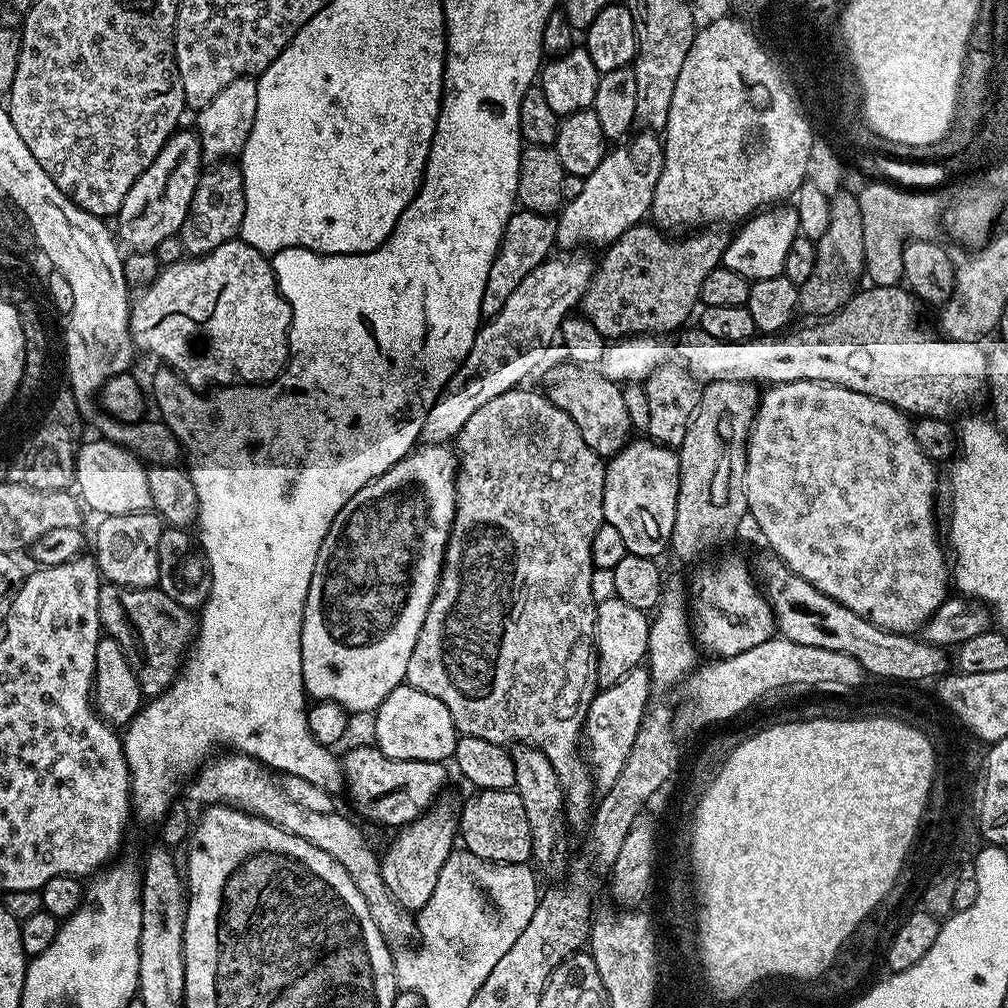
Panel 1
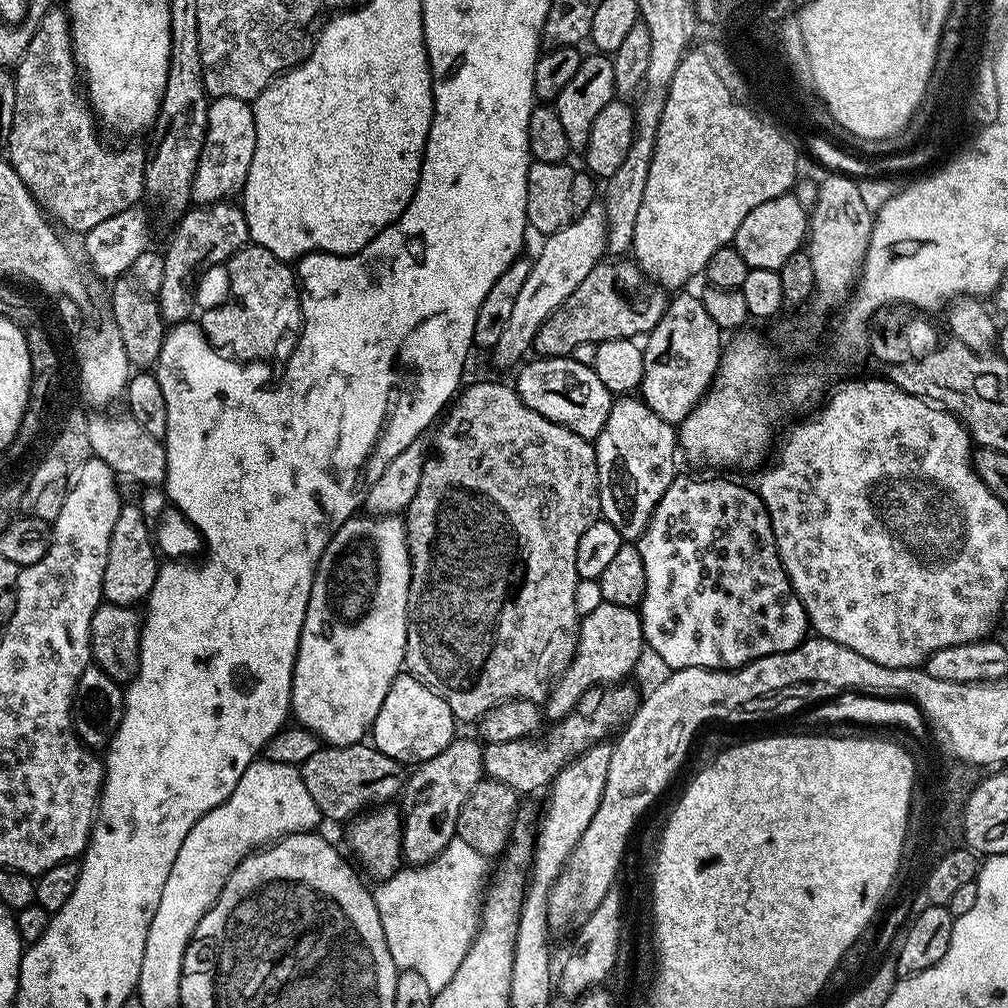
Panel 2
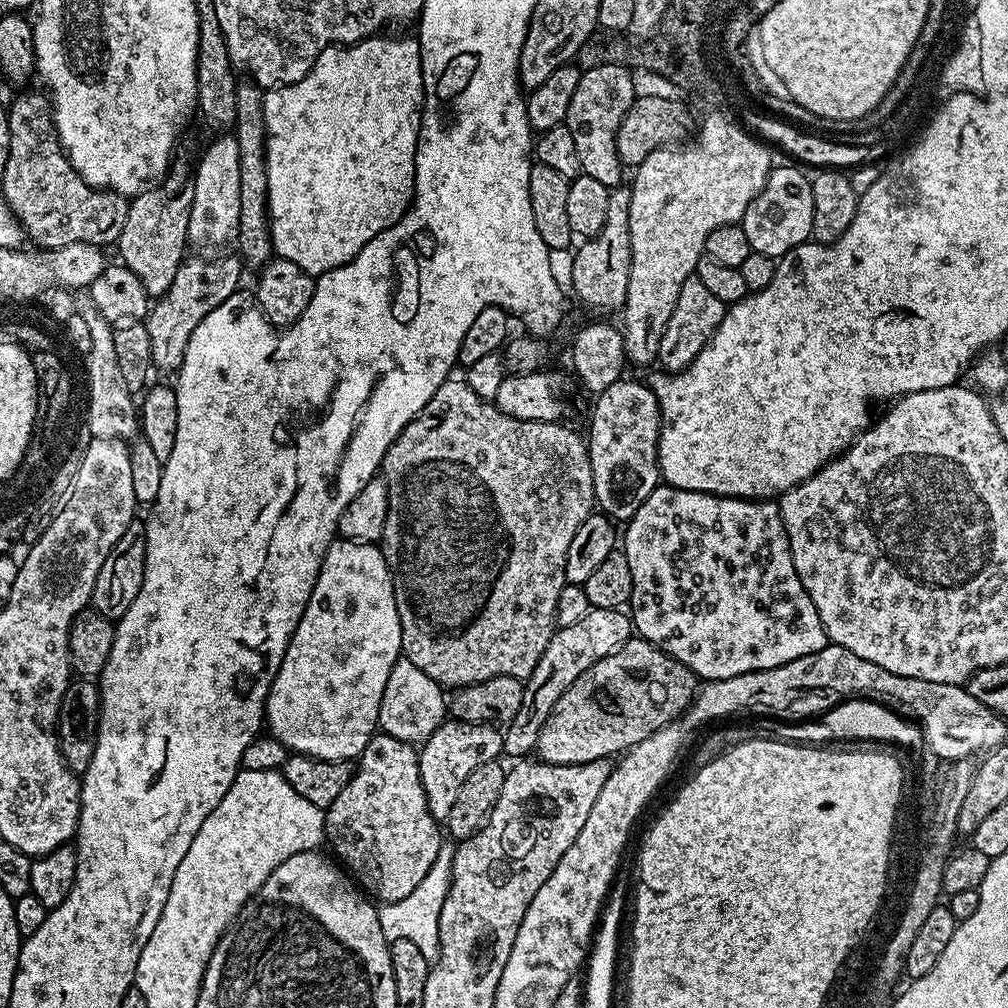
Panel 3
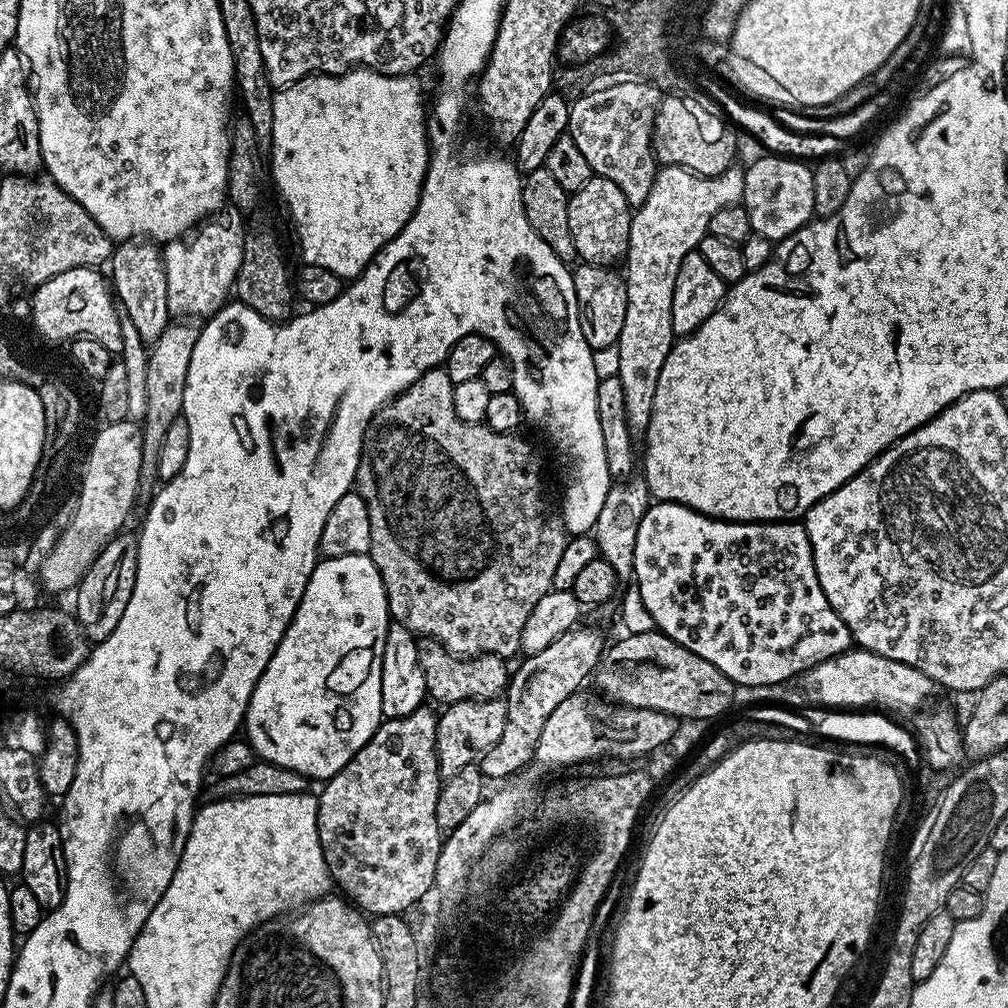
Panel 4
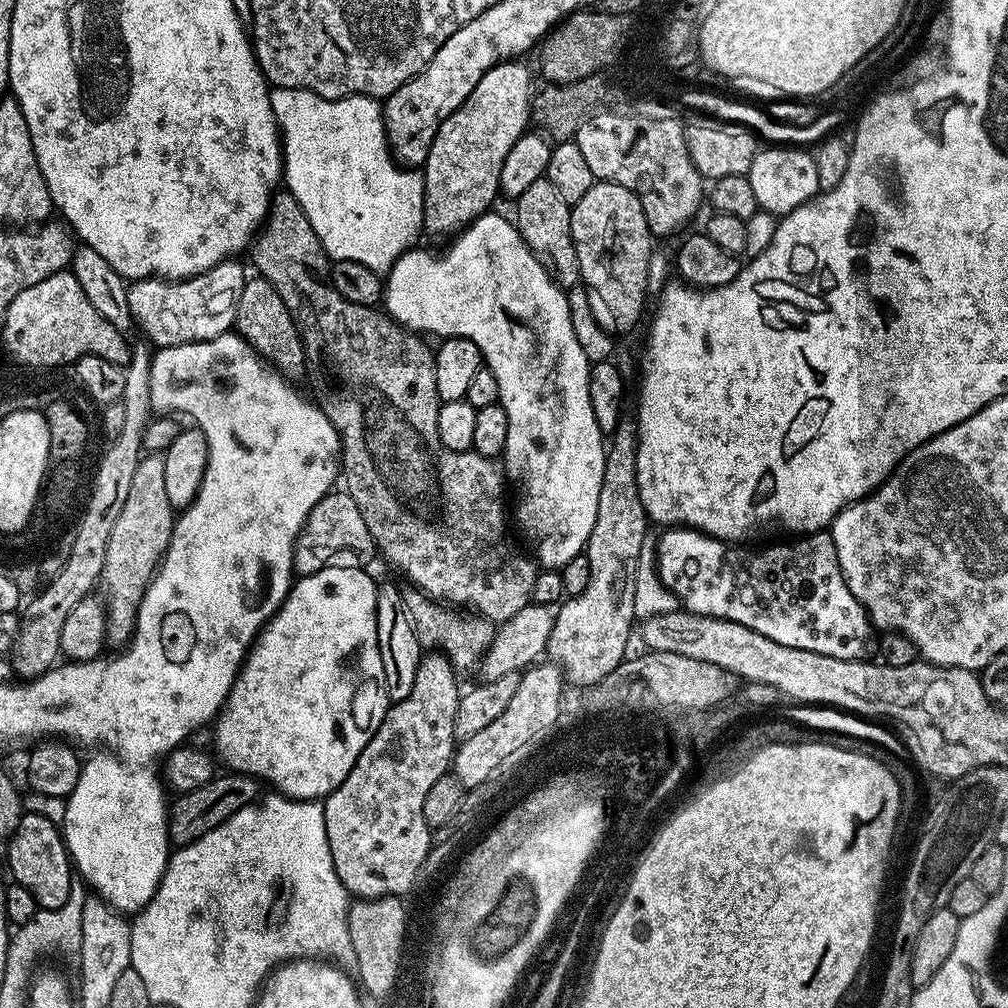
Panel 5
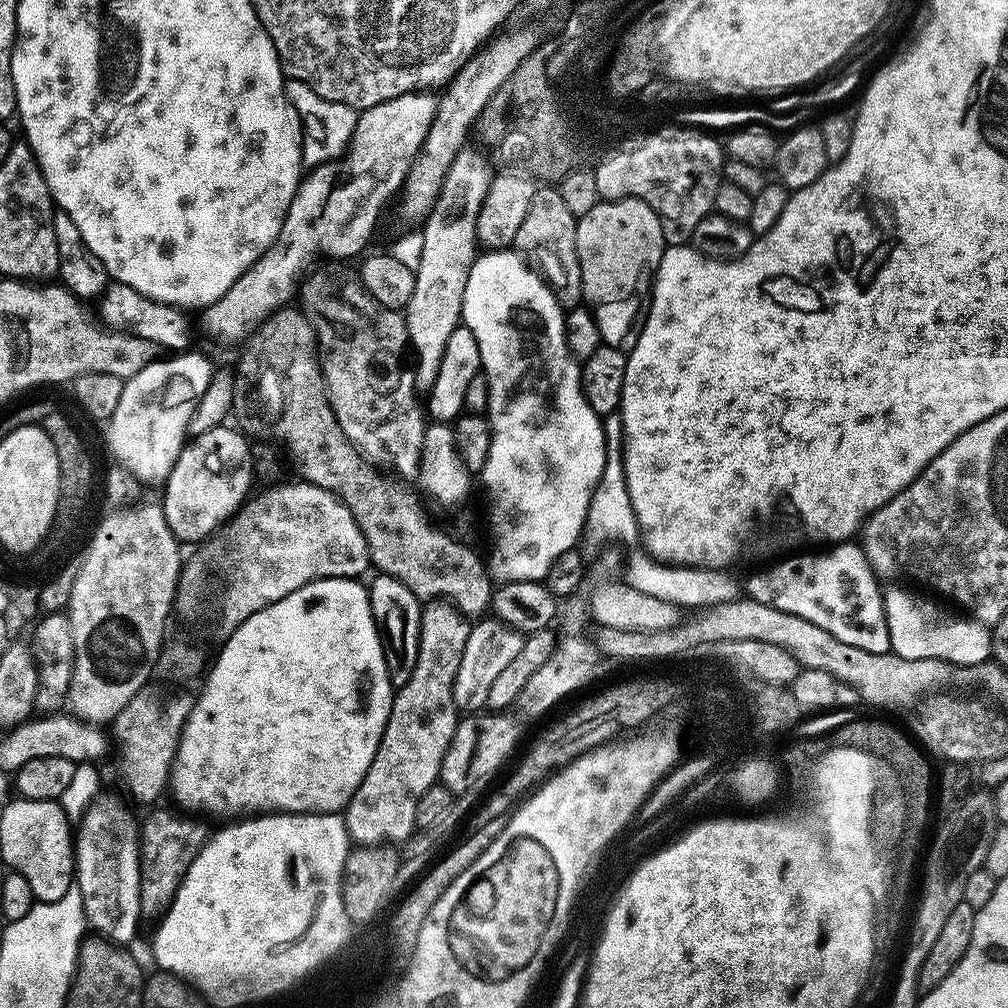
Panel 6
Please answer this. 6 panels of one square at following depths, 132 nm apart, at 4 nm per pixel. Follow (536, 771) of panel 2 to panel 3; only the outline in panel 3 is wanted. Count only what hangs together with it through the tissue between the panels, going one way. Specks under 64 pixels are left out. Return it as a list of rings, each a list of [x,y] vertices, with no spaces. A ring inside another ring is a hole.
[[[630,638],[619,650],[602,658],[589,672],[583,672],[564,691],[562,698],[554,702],[538,734],[535,755],[546,764],[558,766],[608,760],[617,754],[627,752],[638,742],[650,738],[650,734],[662,730],[667,724],[681,719],[691,706],[692,697],[697,691],[698,677],[685,664],[670,658],[670,654],[658,650],[648,640]]]

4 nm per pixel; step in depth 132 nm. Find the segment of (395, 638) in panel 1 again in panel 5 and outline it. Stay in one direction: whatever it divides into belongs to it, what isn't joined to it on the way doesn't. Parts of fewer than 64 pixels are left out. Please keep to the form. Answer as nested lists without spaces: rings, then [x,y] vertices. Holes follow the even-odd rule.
[[[329,566],[318,570],[309,576],[300,576],[288,591],[284,604],[279,608],[272,619],[264,625],[260,635],[252,641],[248,650],[248,656],[244,664],[236,674],[236,681],[230,690],[228,700],[221,708],[219,716],[214,721],[216,728],[215,755],[219,763],[224,764],[225,769],[232,772],[241,772],[243,776],[255,776],[265,785],[273,784],[279,795],[293,800],[315,800],[329,796],[335,788],[350,774],[355,766],[358,754],[370,742],[372,735],[378,730],[384,713],[390,707],[390,697],[386,690],[386,670],[382,670],[382,654],[378,646],[378,626],[376,625],[376,590],[377,581],[372,581],[364,573],[365,569],[360,566]]]

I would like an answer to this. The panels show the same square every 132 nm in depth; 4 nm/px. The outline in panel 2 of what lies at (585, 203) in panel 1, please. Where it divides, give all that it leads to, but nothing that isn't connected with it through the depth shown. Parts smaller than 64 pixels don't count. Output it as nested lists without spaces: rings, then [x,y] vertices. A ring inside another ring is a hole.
[[[603,203],[590,205],[586,211],[579,213],[572,223],[543,242],[545,244],[541,246],[540,253],[534,256],[530,274],[526,274],[526,283],[514,302],[510,326],[506,326],[502,338],[498,338],[496,347],[491,349],[492,364],[496,368],[515,369],[533,351],[536,335],[546,318],[550,318],[550,314],[554,314],[554,310],[558,310],[562,302],[566,302],[566,298],[570,298],[570,294],[578,290],[582,278],[586,278],[586,274],[590,274],[590,270],[594,270],[594,266],[605,259],[608,219],[604,216]]]

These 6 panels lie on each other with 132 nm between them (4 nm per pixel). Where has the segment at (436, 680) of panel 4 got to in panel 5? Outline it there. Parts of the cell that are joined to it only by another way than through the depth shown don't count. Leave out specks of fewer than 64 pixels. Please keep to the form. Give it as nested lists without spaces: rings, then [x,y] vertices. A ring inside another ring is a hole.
[[[419,590],[404,592],[404,609],[410,618],[410,626],[416,635],[416,643],[421,649],[435,650],[452,663],[457,673],[464,674],[477,667],[484,658],[484,652],[494,638],[497,625],[484,616],[464,614],[459,616],[457,609],[445,606]]]

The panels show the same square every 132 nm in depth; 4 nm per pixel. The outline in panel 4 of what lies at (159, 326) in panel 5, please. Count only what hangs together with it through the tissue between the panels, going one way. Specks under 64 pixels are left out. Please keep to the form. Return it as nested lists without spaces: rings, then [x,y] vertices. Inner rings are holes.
[[[232,210],[229,216],[209,219],[187,238],[170,240],[163,245],[168,310],[173,317],[210,318],[229,303],[244,253],[246,220],[239,215],[243,216],[239,211]]]

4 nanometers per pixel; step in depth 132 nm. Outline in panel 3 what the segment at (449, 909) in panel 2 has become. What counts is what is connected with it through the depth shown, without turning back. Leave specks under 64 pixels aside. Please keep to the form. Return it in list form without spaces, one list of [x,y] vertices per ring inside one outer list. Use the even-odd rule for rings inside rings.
[[[442,842],[434,865],[430,866],[429,873],[418,882],[417,887],[405,898],[394,903],[383,903],[378,910],[379,925],[382,926],[382,934],[389,943],[396,940],[413,942],[422,956],[430,962],[435,961],[440,952],[440,939],[438,938],[438,918],[441,917],[442,902],[445,901],[449,890],[449,882],[452,879],[453,856],[456,853],[455,845],[450,842]]]

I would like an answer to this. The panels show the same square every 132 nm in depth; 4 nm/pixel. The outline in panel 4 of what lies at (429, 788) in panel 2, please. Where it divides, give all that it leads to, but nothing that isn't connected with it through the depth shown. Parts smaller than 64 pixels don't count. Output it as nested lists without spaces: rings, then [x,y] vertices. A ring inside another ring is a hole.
[[[504,698],[494,700],[463,700],[449,704],[439,713],[436,721],[436,757],[441,777],[458,774],[465,766],[477,763],[506,730],[508,721],[508,701]]]

